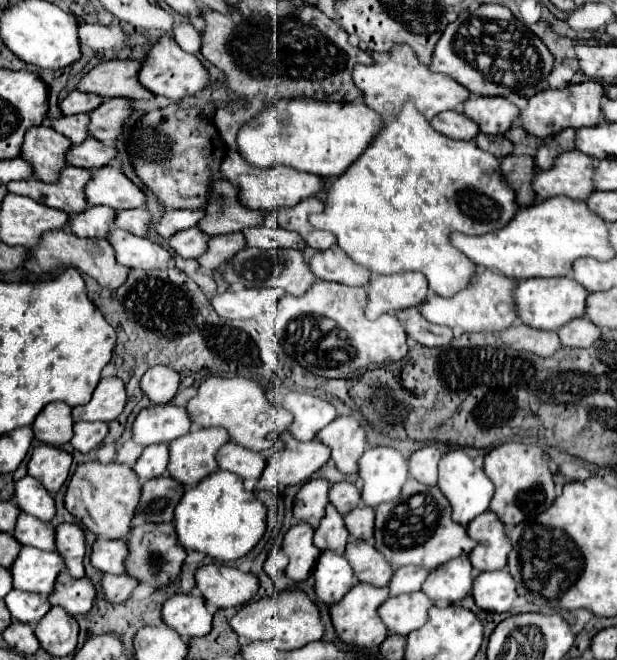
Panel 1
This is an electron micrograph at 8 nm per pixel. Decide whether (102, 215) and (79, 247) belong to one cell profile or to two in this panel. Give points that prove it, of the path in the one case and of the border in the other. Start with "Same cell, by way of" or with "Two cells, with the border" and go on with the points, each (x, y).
Two cells, with the border (67, 230), (83, 238), (108, 239)

